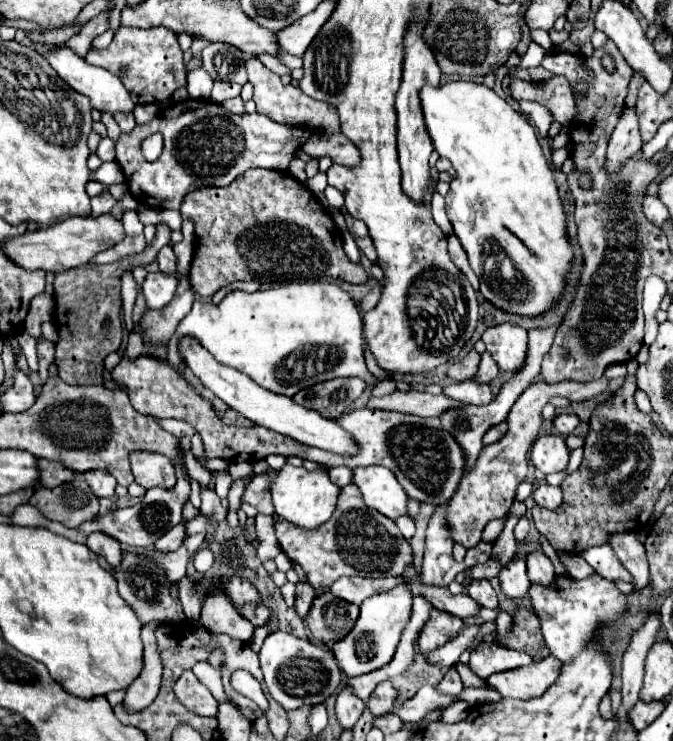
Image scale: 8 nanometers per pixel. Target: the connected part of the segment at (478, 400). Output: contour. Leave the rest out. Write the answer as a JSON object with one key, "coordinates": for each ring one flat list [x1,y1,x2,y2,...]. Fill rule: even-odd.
{"coordinates":[[464,380,460,384,450,384,450,386,444,388,444,394,452,396,454,400,460,400,464,404,476,404,476,406,484,406,484,404,492,402,492,398,494,398,488,384,478,384,474,380]]}

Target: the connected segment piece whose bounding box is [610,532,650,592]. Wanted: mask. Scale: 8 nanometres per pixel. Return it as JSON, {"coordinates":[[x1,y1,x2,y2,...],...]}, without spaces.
{"coordinates":[[624,532,624,536,612,536,610,546,614,548,618,560,634,578,634,592,640,592,650,584,650,570,646,560,644,546,636,540,632,532]]}

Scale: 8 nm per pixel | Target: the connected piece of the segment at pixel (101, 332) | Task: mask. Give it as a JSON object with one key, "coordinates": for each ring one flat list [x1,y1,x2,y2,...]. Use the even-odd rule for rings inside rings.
{"coordinates":[[160,224,154,240,136,256,120,260,120,264,102,264,100,274,56,274,54,280,54,298,56,298,56,316,54,324,58,328,60,340,56,344,56,366,58,376,68,384,102,384,104,358,110,352,116,352,122,342,122,274,134,270,136,266,146,266,156,260,156,254,162,246,170,242,168,226]]}

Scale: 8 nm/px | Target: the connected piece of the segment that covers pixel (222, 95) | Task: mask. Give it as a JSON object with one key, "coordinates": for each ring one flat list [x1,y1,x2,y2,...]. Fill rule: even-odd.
{"coordinates":[[216,82,214,88,212,88,212,92,210,92,210,96,208,96,208,100,210,100,210,102,224,102,224,100,228,100,228,98,232,98,232,96,240,96,240,90,242,90,240,84]]}

